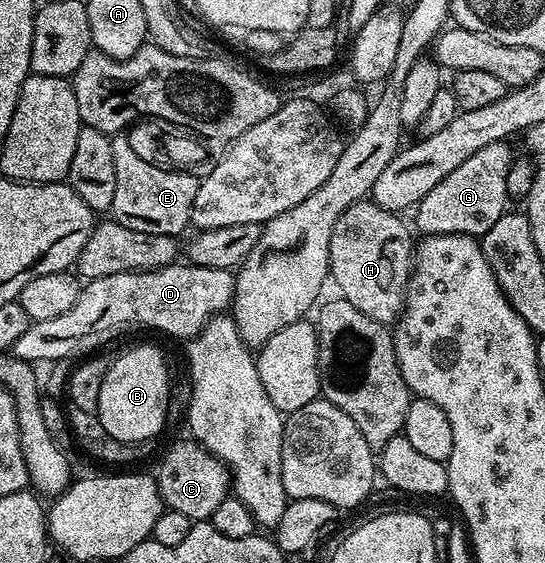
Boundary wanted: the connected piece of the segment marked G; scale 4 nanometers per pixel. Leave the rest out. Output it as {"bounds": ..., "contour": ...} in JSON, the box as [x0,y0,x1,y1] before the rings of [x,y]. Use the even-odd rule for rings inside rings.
{"bounds":[415,141,514,238],"contour":[[[495,141],[490,147],[482,147],[482,151],[474,151],[462,167],[450,171],[438,187],[429,193],[415,206],[415,228],[421,229],[421,234],[454,235],[461,233],[467,237],[481,238],[494,223],[498,223],[500,216],[509,208],[510,198],[506,191],[506,175],[510,171],[514,154],[508,141]]]}

